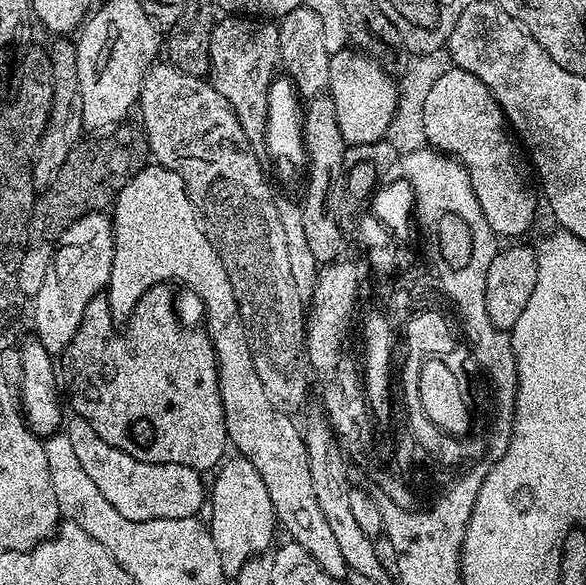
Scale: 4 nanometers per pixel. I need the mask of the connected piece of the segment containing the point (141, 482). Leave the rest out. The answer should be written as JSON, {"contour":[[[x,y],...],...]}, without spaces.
{"contour":[[[77,416],[71,417],[71,419],[71,422],[69,419],[69,421],[65,423],[64,432],[68,436],[69,442],[72,443],[72,452],[76,456],[76,460],[80,460],[80,468],[84,468],[85,474],[88,475],[93,482],[95,482],[96,488],[100,488],[100,496],[104,496],[104,500],[108,500],[108,504],[112,504],[112,508],[116,508],[116,512],[120,512],[120,516],[128,516],[128,520],[136,520],[137,522],[140,520],[180,520],[181,518],[195,517],[195,515],[199,513],[197,510],[200,509],[201,506],[203,509],[204,503],[208,498],[208,490],[205,485],[202,487],[203,475],[199,473],[199,471],[193,470],[192,468],[184,468],[184,464],[152,464],[151,462],[145,462],[144,460],[136,460],[136,456],[128,456],[128,452],[120,452],[120,448],[112,448],[112,444],[108,444],[108,440],[100,440],[100,436],[96,436],[96,431],[92,429],[92,424],[88,424],[88,420],[84,420],[83,418]]]}

